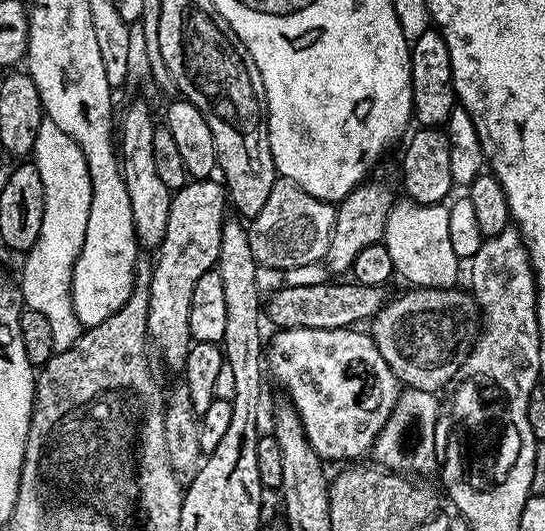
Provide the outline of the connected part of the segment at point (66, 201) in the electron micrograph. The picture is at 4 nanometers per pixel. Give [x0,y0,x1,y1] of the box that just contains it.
[19,118,93,352]

